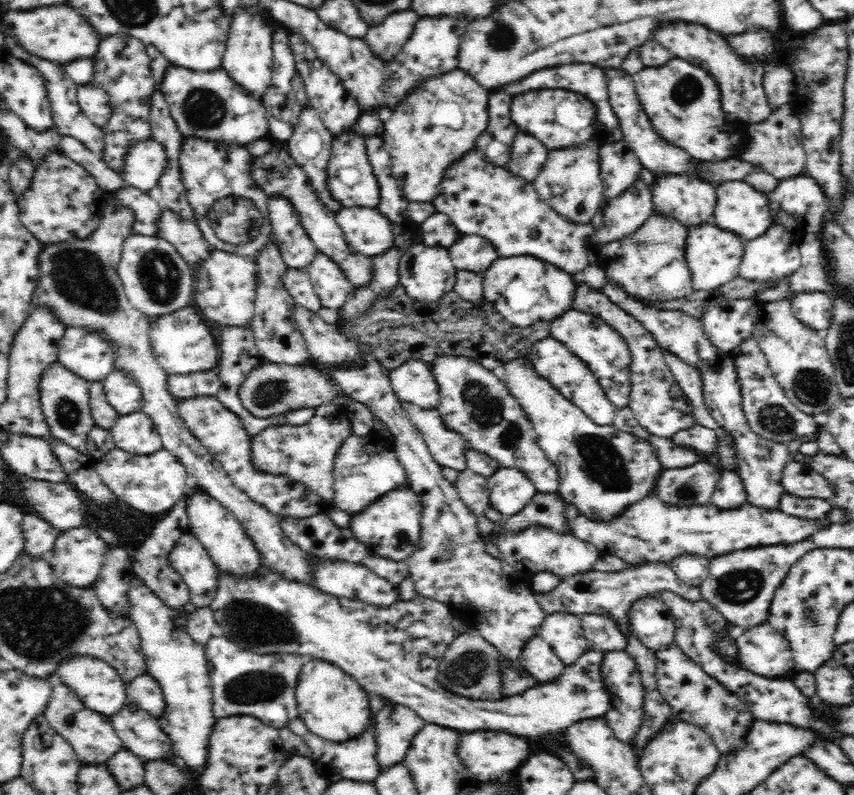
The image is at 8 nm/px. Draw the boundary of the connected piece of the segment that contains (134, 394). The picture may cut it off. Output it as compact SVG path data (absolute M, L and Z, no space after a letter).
M114 371L103 382L106 400L119 415L140 411L142 393L136 382L126 372Z

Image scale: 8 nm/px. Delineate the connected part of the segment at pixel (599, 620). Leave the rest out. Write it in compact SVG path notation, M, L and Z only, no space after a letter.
M581 614L581 627L588 639L590 651L623 651L626 648L626 637L608 615Z

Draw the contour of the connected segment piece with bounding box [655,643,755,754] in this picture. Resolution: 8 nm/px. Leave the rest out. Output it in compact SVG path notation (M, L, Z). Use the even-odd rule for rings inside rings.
M674 643L656 650L656 678L662 698L670 705L673 717L691 722L711 735L721 754L738 750L744 736L755 721L748 705L724 689L716 679L706 675L702 667L690 660Z

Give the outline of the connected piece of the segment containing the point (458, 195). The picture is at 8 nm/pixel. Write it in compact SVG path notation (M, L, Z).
M476 148L468 150L464 156L454 160L443 175L440 192L431 200L434 208L448 216L461 234L485 238L496 249L499 257L530 255L555 264L571 275L584 270L591 262L602 262L600 249L603 244L596 241L597 229L590 224L572 223L560 216L538 196L532 182L516 176L507 168L492 165L482 151Z

